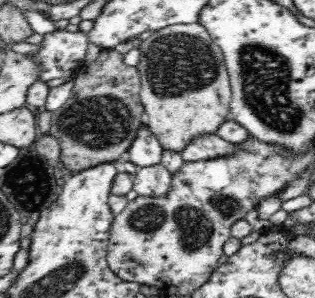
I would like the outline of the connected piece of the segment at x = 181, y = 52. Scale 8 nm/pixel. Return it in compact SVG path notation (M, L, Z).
M198 21L168 25L154 31L147 39L137 40L136 48L140 53L135 68L142 83L140 100L144 107L144 123L159 138L163 148L180 152L194 137L216 133L218 125L229 117L232 95L224 55L210 33Z

